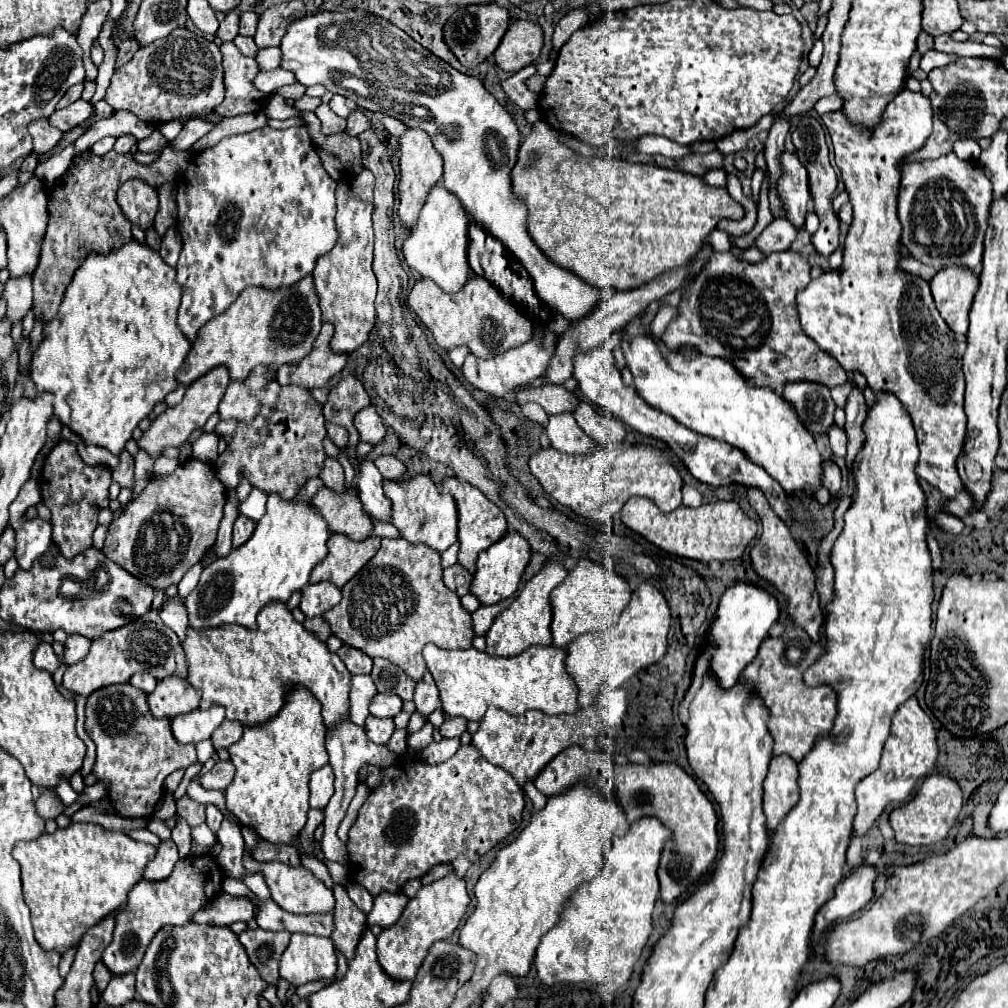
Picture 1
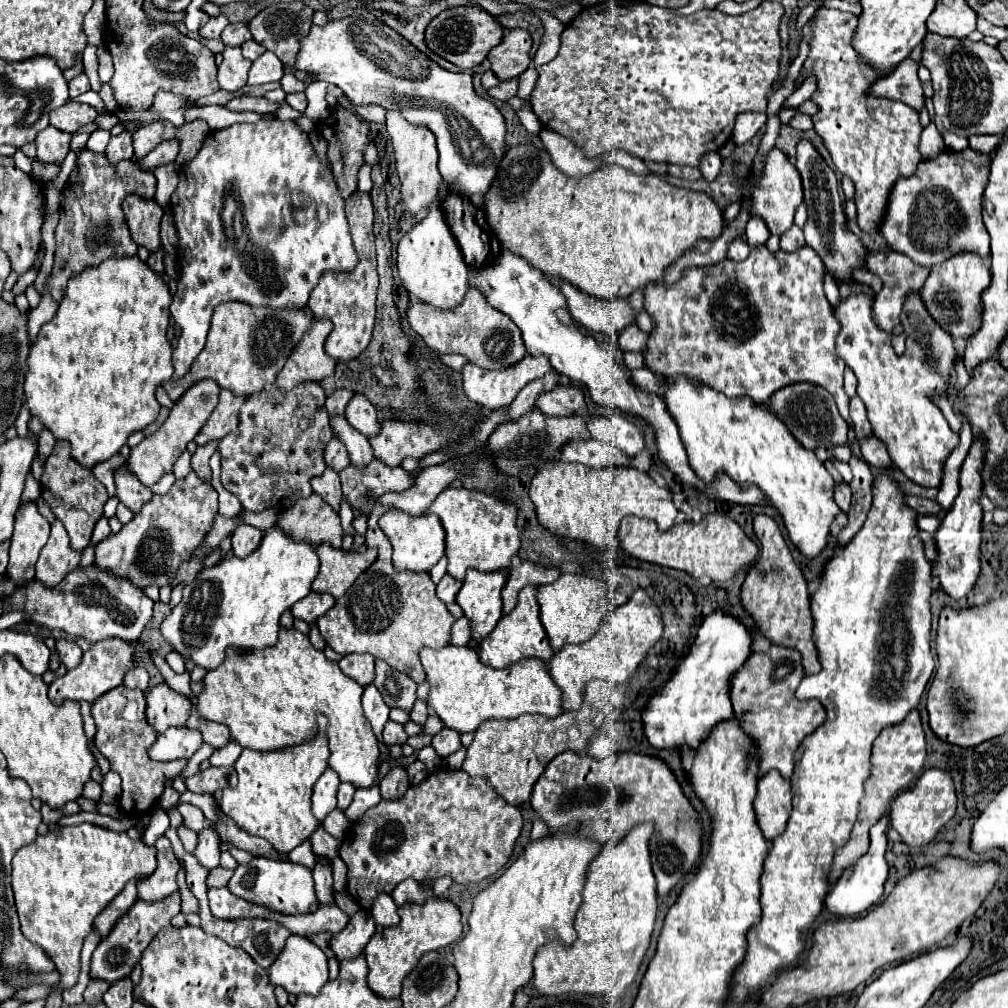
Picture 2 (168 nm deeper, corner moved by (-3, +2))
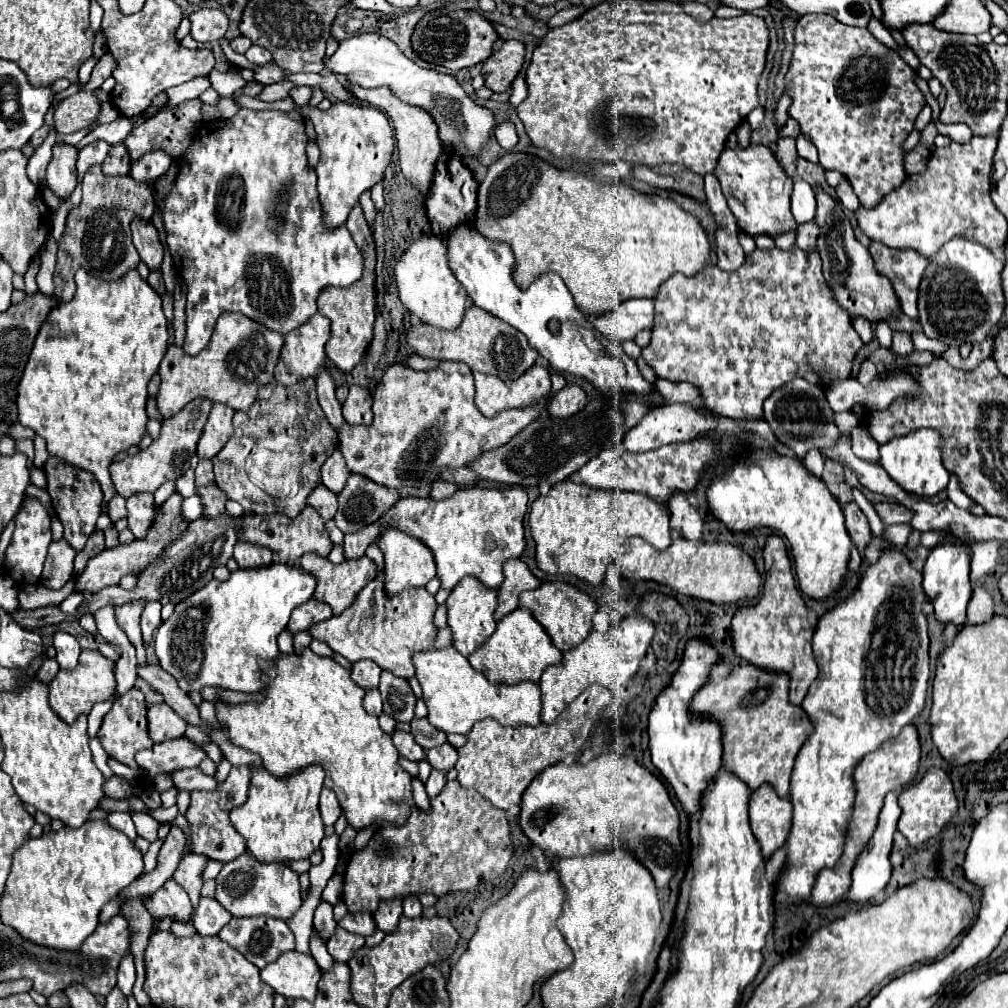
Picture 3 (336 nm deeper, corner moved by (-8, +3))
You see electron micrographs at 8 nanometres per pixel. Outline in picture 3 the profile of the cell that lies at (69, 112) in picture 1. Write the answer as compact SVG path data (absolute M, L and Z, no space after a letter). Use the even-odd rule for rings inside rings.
M79 91L59 103L55 109L55 129L61 135L89 127L99 115L99 103L93 91Z

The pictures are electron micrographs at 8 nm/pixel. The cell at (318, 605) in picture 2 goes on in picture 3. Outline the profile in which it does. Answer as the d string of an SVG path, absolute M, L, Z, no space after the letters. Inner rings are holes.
M309 599L305 601L305 605L299 605L291 619L289 619L289 631L291 633L297 633L297 631L305 631L309 629L311 625L315 625L317 621L325 621L329 619L333 613L331 613L331 607L323 601L317 601L317 599Z

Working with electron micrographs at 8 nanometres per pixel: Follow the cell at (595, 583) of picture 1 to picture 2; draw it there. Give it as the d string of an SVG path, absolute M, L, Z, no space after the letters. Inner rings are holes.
M560 574L558 580L552 584L540 586L538 608L540 608L540 622L548 634L552 650L560 650L564 644L578 644L588 640L600 628L604 616L612 610L606 592L610 588L602 580L594 580L582 574Z

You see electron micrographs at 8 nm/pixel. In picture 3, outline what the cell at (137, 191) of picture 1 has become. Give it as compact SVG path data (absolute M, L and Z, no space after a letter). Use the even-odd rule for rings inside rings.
M135 217L131 223L131 231L133 231L133 245L137 247L141 261L145 261L149 269L159 269L163 259L163 245L155 225L147 219Z

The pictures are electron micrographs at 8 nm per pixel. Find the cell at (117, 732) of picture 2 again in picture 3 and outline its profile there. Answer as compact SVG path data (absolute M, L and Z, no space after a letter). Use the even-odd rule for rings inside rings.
M129 689L125 695L119 695L113 701L109 713L103 717L103 723L101 723L97 737L99 737L103 749L107 751L109 757L121 761L123 765L131 767L133 771L143 773L143 769L135 761L135 755L141 749L149 749L153 745L153 741L151 741L149 731L147 731L147 703L145 703L145 697L139 689Z

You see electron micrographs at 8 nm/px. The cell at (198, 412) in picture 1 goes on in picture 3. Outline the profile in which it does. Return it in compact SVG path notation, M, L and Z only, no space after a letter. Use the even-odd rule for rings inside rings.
M205 397L193 399L175 417L169 417L163 421L159 439L155 439L147 449L139 451L137 455L127 455L121 461L113 461L109 465L109 471L111 471L115 491L121 493L125 499L129 499L133 493L155 493L155 489L161 483L181 477L189 469L189 459L195 453L197 441L203 433L211 407L213 407L213 401L207 401Z

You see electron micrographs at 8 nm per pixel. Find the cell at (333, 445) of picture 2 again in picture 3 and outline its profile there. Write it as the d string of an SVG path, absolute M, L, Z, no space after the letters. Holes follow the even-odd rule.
M335 449L333 455L329 455L329 459L321 467L321 483L327 485L331 491L341 493L347 477L349 477L349 469L345 465L345 457L339 453L339 449Z

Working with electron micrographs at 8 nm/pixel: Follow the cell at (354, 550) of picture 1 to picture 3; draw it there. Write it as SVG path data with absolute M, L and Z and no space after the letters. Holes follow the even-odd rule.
M305 553L301 557L301 567L309 569L317 577L317 589L313 597L317 601L329 603L333 615L341 613L353 601L359 589L363 589L377 575L377 565L365 555L335 565L327 557Z

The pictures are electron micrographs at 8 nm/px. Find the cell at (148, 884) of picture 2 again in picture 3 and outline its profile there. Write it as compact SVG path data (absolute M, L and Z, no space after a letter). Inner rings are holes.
M173 877L161 889L157 889L145 899L145 907L155 919L171 917L175 921L185 921L185 917L189 917L191 913L191 903L187 893L185 889L181 889L181 885L177 885Z

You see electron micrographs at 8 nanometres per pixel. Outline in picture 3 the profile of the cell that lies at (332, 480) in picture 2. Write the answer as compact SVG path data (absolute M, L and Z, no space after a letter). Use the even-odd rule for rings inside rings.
M319 483L319 485L311 491L307 503L309 503L311 507L315 507L325 521L333 519L335 513L337 513L337 507L339 507L339 505L337 505L337 493L333 493L331 489L327 489L323 483Z

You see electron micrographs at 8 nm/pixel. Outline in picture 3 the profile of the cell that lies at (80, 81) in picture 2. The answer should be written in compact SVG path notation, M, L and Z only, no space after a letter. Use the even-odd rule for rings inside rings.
M105 53L105 55L97 61L97 65L93 67L91 79L89 79L89 83L83 87L83 91L95 91L97 87L101 87L101 83L103 83L107 77L111 77L113 69L115 69L115 61L113 61L113 57L109 57L109 53Z

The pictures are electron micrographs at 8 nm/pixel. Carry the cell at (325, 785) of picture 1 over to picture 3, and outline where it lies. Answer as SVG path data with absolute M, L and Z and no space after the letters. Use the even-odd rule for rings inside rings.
M323 787L323 791L321 791L319 811L321 811L321 817L323 817L325 825L335 825L335 821L341 815L341 805L337 801L337 795L331 789L327 789L327 787Z

